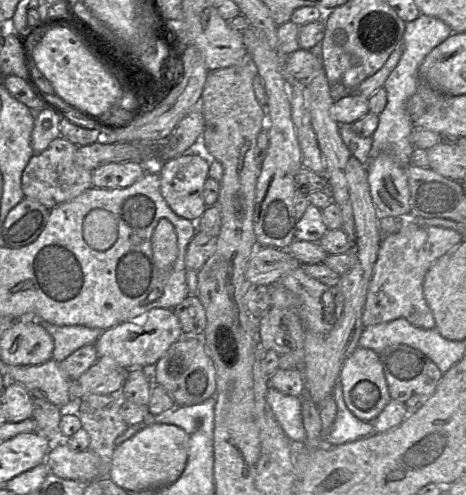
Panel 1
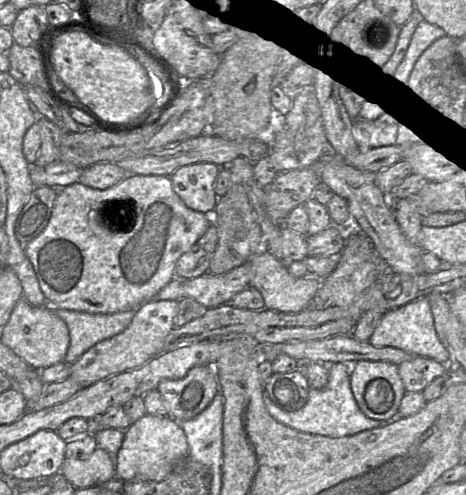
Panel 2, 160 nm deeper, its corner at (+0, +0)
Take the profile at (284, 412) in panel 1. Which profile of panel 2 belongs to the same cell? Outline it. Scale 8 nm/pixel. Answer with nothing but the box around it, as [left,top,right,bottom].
[264,363,395,438]

